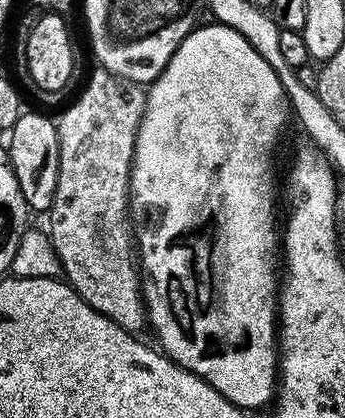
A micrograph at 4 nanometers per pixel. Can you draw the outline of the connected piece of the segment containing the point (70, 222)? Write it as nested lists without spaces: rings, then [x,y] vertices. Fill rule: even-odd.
[[[97,69],[97,72],[93,75],[93,80],[89,83],[89,88],[61,116],[56,116],[55,122],[57,124],[57,137],[59,141],[59,175],[57,177],[57,184],[55,185],[55,197],[51,201],[47,212],[47,218],[49,218],[47,231],[49,241],[53,244],[53,252],[57,254],[57,259],[61,263],[61,271],[64,278],[67,280],[69,286],[76,291],[77,296],[87,305],[94,307],[99,313],[103,313],[111,321],[118,323],[125,331],[137,333],[140,332],[139,329],[141,326],[143,328],[146,326],[147,312],[143,298],[143,283],[139,278],[138,268],[135,266],[135,255],[134,252],[133,255],[129,252],[129,237],[125,225],[127,208],[123,205],[123,193],[129,193],[129,181],[123,181],[123,179],[129,179],[129,177],[123,177],[123,175],[129,175],[129,170],[125,168],[125,163],[127,163],[127,157],[133,157],[131,139],[137,139],[137,130],[141,124],[141,119],[135,119],[135,111],[127,107],[127,103],[123,101],[123,97],[119,97],[118,83],[109,83],[109,81],[111,81],[109,72],[104,69]]]

